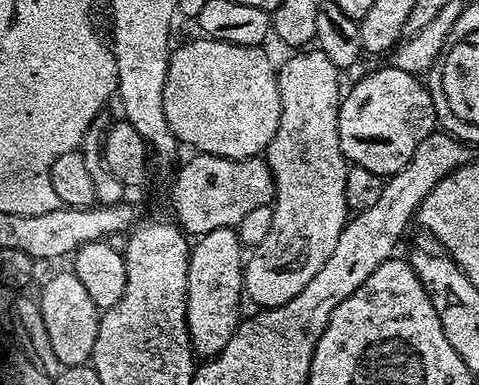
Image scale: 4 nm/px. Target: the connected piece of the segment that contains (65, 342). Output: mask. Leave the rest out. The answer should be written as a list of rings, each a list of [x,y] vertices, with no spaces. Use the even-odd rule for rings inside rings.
[[[73,272],[58,274],[46,286],[46,303],[40,309],[50,331],[50,342],[63,367],[85,366],[93,359],[98,335],[102,333],[102,314],[88,288]]]

